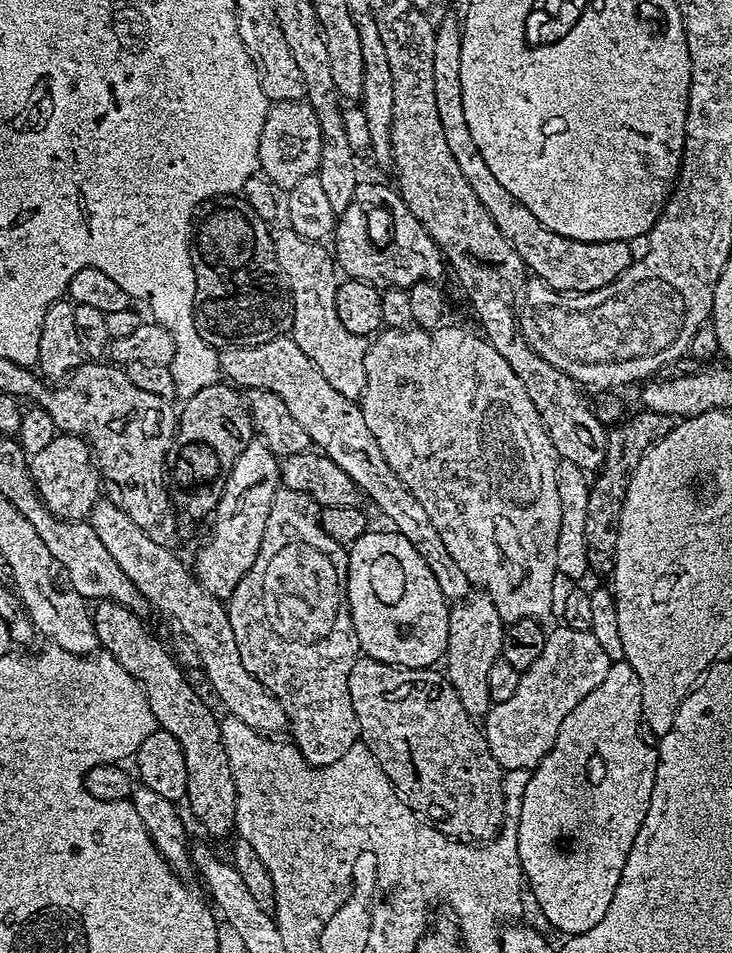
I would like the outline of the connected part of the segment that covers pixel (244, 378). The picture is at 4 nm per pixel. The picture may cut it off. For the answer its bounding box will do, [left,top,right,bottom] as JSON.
[218,334,470,602]

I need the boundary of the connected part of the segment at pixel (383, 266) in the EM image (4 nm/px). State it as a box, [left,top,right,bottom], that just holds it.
[334,183,446,290]

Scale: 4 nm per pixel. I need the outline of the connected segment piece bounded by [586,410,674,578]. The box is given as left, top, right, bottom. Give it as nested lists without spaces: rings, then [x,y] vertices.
[[[640,410],[633,424],[620,422],[608,432],[608,459],[602,470],[595,473],[588,490],[588,506],[586,510],[586,558],[588,571],[592,576],[611,577],[618,554],[618,534],[622,506],[626,498],[628,483],[632,472],[638,466],[644,453],[652,447],[654,441],[666,435],[674,426],[673,417],[664,412]]]

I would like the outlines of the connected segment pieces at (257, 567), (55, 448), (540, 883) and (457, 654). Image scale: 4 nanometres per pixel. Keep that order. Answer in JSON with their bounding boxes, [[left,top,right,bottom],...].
[[226,486,362,768],[28,434,102,521],[516,659,660,937],[446,594,505,718]]

